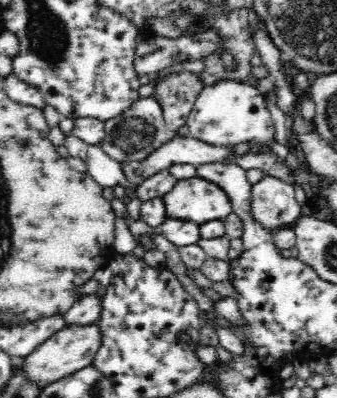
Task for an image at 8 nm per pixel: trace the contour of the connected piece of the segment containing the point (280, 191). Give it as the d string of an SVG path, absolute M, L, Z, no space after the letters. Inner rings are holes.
M269 175L252 184L251 209L262 225L276 230L300 218L304 207L295 200L293 187Z

